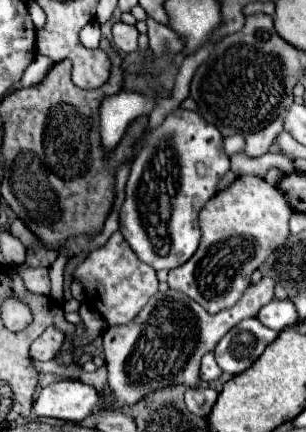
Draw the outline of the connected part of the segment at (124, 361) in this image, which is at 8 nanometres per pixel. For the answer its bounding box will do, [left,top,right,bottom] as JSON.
[103,278,273,408]

